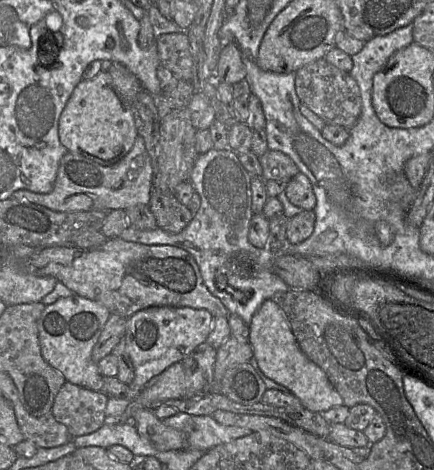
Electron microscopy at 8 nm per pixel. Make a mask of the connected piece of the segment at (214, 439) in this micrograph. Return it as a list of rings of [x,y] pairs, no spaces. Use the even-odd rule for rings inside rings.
[[[179,411],[163,419],[162,422],[186,434],[185,449],[196,449],[203,452],[252,432],[244,427],[222,425],[212,415],[193,415]]]

